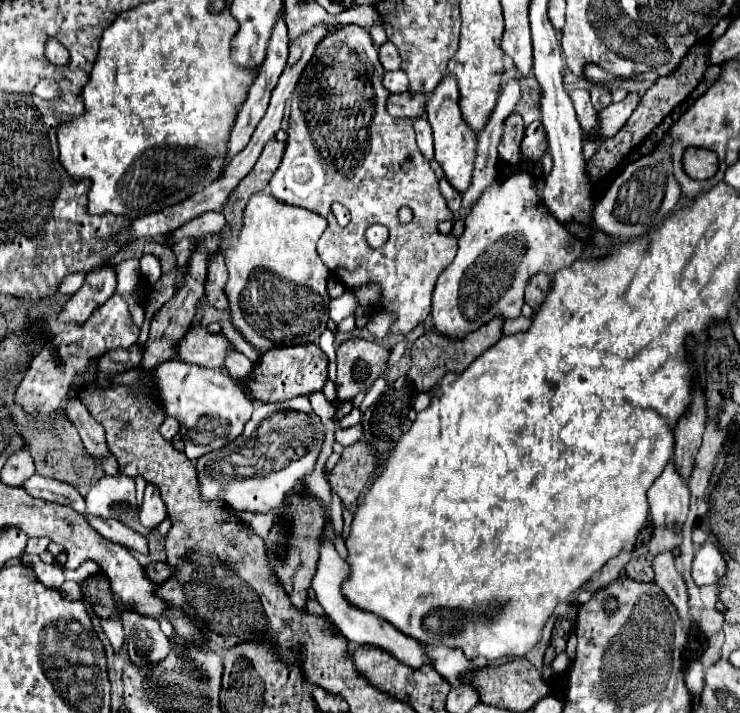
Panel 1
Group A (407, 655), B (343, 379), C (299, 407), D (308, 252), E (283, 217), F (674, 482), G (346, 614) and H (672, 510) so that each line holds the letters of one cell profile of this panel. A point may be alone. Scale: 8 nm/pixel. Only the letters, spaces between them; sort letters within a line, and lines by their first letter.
A G
B
C
D E
F H

